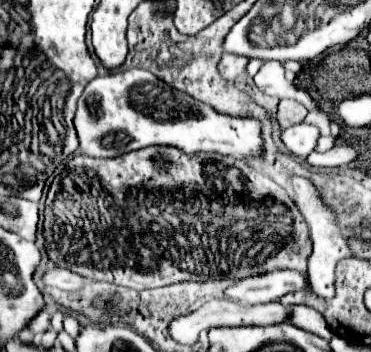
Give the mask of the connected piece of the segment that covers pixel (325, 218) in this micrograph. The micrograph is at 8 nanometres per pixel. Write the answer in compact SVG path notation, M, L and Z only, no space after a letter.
M294 177L292 185L294 185L294 191L296 191L296 203L298 203L308 227L310 227L310 237L312 237L312 255L308 259L308 279L312 279L310 287L314 287L314 293L318 297L330 299L335 296L336 273L334 273L334 269L336 269L338 261L347 258L352 253L346 245L346 239L340 235L340 229L336 227L336 213L320 201L318 191L312 187L312 183L308 179Z

